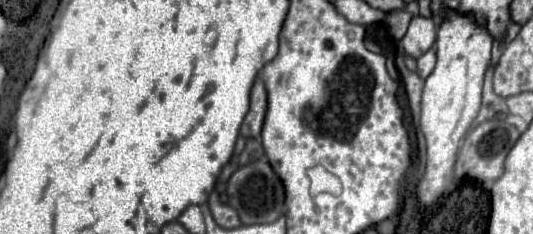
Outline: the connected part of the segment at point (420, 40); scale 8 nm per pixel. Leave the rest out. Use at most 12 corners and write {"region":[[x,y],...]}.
{"region":[[414,16],[398,52],[422,56],[436,42],[432,18]]}

